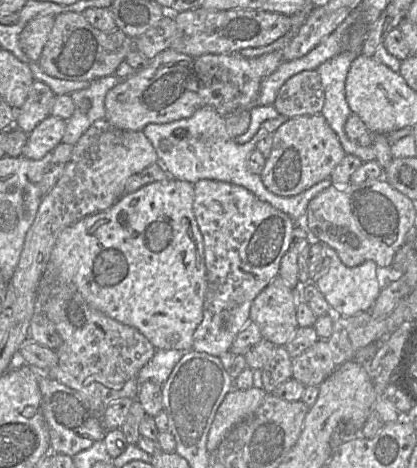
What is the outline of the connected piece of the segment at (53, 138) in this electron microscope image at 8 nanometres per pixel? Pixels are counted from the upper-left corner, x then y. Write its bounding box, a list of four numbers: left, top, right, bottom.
[22,115,65,160]

